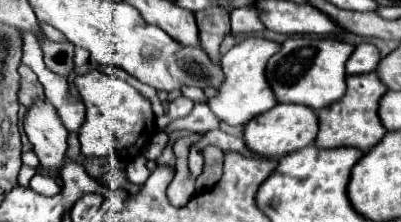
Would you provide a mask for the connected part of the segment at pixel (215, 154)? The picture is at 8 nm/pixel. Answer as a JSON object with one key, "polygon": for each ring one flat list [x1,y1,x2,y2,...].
{"polygon":[[206,146,202,154,204,154,204,170,196,178,196,192,210,190,220,180,224,164,224,152,218,146]]}

